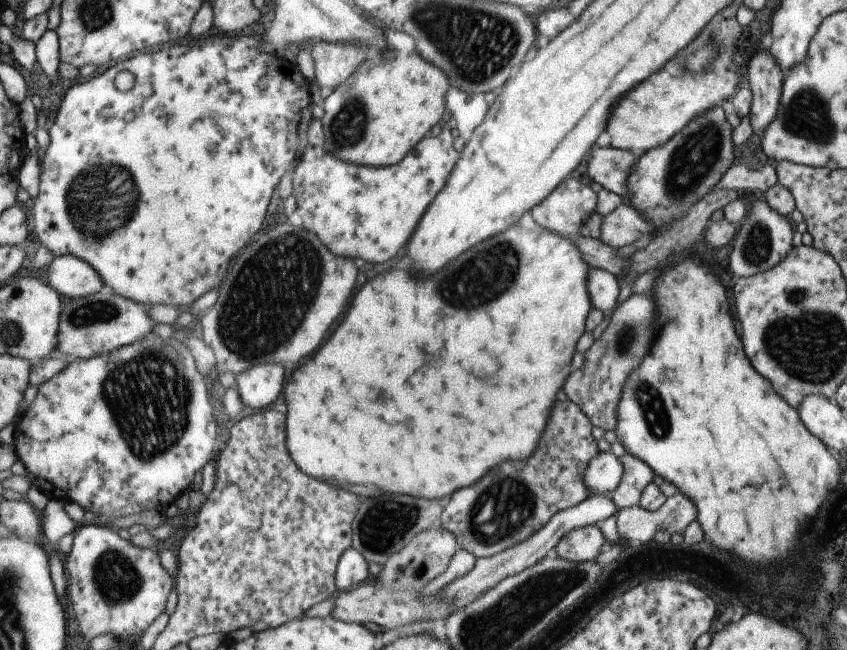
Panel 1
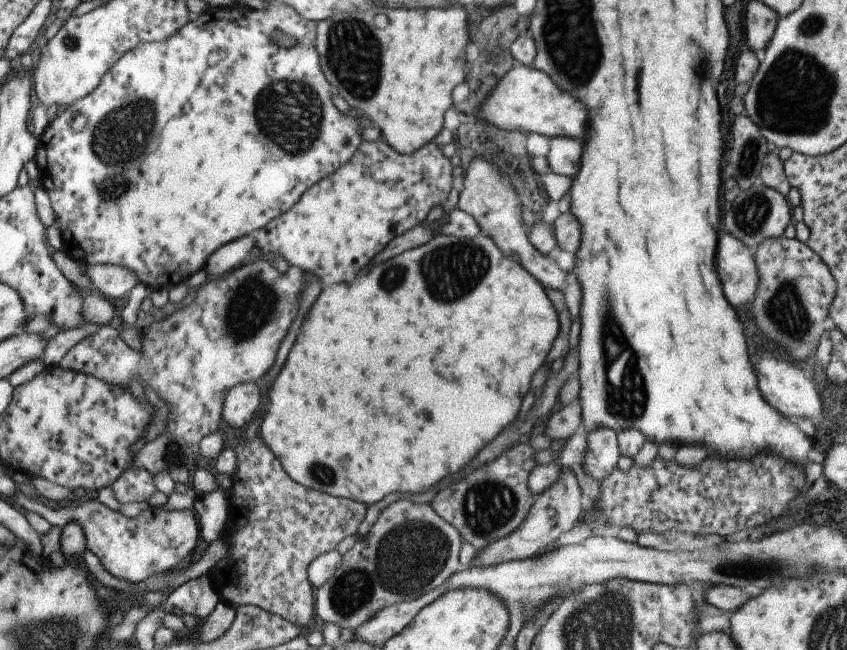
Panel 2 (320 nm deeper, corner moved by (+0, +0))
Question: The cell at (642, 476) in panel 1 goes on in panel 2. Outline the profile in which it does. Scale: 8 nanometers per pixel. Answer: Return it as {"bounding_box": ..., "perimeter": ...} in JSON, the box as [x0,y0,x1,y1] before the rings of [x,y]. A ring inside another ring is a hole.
{"bounding_box":[581,428,619,480],"perimeter":[[[595,428],[587,433],[587,446],[583,452],[581,468],[595,480],[605,479],[617,467],[619,455],[616,432],[611,428]]]}

